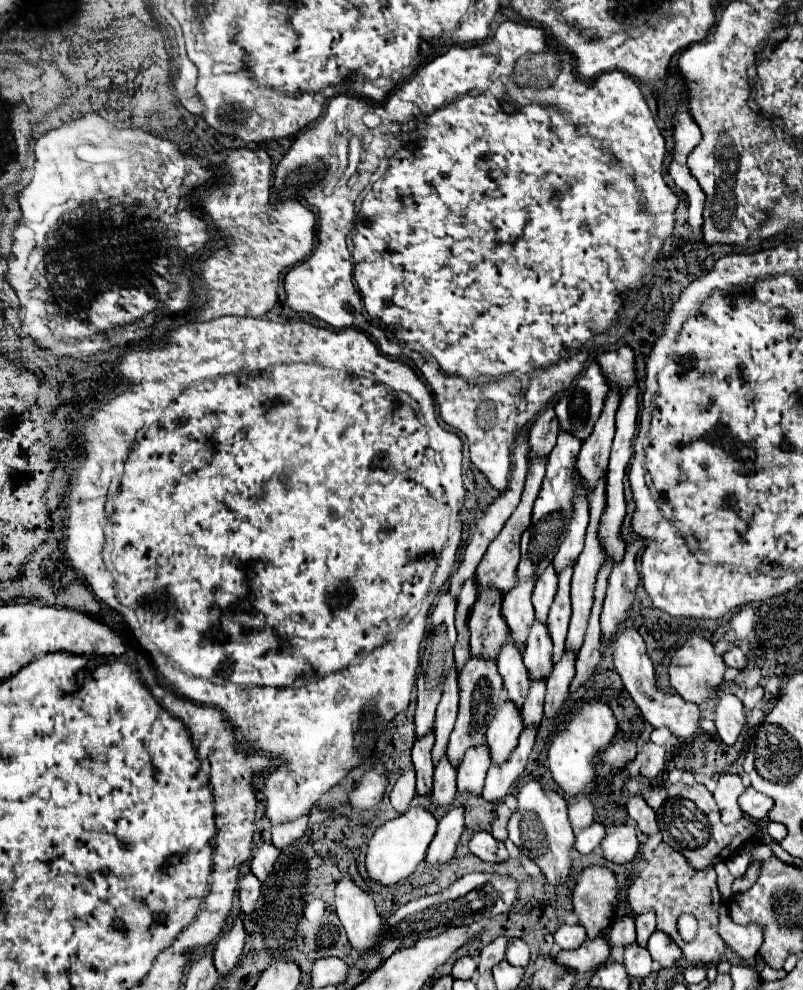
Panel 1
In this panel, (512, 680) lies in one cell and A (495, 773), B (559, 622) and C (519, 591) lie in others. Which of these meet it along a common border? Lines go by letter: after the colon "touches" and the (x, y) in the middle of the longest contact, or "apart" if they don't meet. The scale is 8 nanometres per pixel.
A: apart
B: apart
C: touches (514, 644)

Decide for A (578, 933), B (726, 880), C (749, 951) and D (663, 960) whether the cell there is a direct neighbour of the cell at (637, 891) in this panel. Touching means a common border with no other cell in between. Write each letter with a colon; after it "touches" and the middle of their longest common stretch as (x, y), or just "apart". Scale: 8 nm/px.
A: apart
B: touches (716, 885)
C: touches (718, 928)
D: touches (672, 940)

